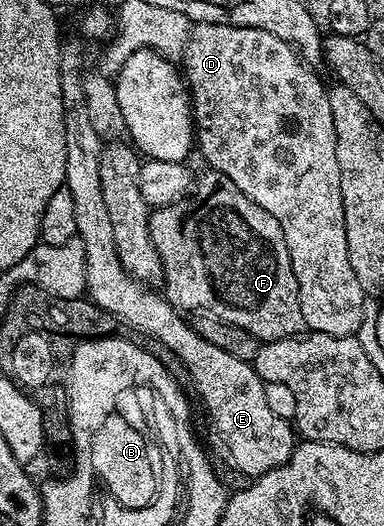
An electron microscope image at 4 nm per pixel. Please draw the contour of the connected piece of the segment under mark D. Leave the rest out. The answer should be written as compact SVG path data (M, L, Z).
M196 24L191 31L191 37L183 49L181 58L181 73L187 83L187 92L191 95L191 111L195 119L195 139L197 153L207 160L206 164L216 169L221 175L233 179L249 199L253 199L273 219L281 223L281 231L285 235L285 243L289 247L289 259L293 263L293 275L297 275L297 287L301 299L301 315L305 315L308 330L337 335L338 337L356 336L363 318L363 303L365 294L361 283L357 283L357 275L353 275L353 263L349 263L349 247L345 239L345 207L341 199L341 167L337 167L337 143L333 127L333 111L327 98L329 89L319 82L316 70L308 65L289 43L277 39L269 31L261 31L253 27L237 27L236 25L205 25Z

